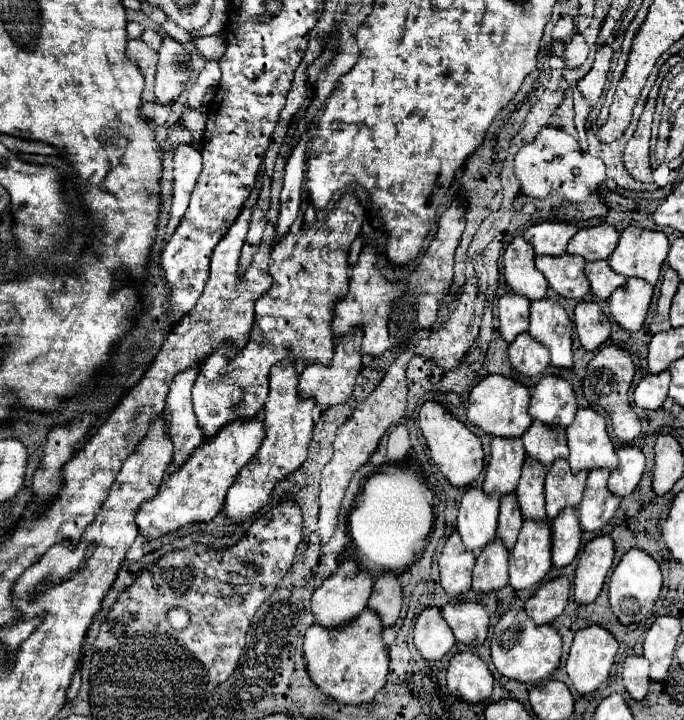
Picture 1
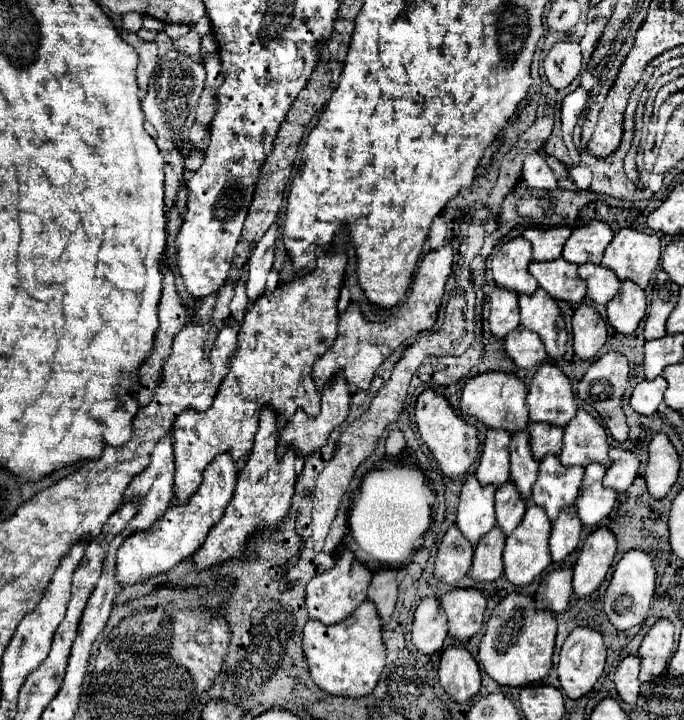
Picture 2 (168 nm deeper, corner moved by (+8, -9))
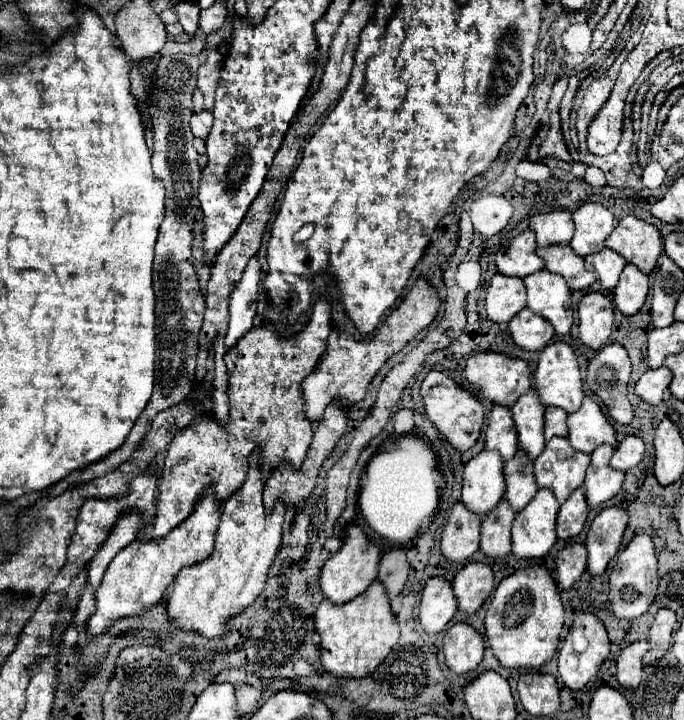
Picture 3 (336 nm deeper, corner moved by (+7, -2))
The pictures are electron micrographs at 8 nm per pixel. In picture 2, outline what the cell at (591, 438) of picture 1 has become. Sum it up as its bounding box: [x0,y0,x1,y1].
[560,410,610,466]

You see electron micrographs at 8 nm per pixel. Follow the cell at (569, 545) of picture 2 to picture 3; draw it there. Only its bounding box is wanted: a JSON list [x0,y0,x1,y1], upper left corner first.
[557,487,589,539]

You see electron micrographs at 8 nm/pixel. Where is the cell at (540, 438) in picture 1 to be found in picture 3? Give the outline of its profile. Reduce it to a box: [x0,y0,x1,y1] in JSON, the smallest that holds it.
[545,407,567,441]

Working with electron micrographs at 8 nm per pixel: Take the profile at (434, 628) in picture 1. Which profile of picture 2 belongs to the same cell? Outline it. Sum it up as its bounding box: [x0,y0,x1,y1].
[412,598,448,656]

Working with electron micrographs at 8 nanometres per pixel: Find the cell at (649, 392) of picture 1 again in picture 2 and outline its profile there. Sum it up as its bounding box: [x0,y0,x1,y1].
[630,376,666,416]

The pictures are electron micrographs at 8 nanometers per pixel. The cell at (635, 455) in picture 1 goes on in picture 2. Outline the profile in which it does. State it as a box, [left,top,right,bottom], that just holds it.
[604,450,638,492]

